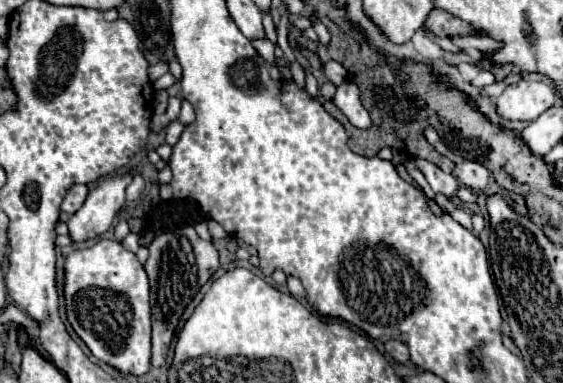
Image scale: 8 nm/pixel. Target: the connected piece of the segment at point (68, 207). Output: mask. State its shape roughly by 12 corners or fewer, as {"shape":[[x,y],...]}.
{"shape":[[74,184],[64,198],[62,212],[74,214],[88,196],[86,184]]}

